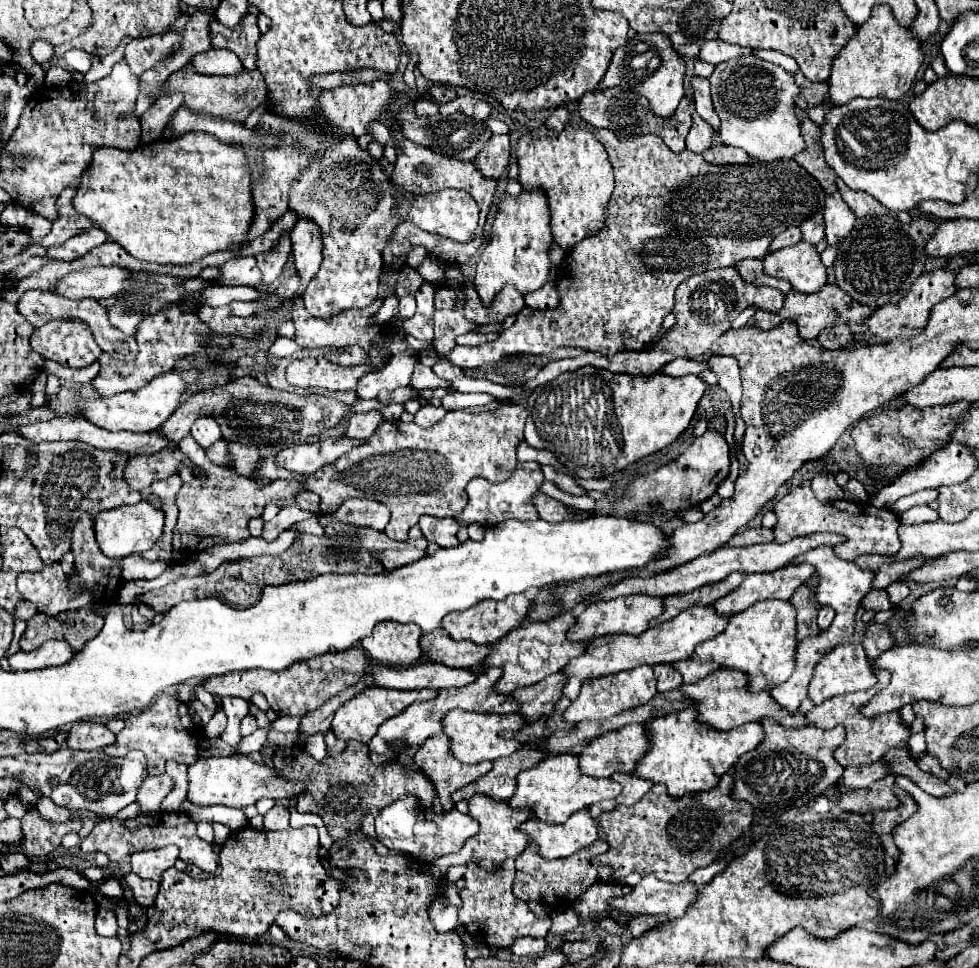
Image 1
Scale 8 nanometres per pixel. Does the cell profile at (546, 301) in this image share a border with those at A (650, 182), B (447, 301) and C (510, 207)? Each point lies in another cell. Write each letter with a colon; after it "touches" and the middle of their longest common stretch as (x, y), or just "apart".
A: touches (548, 308)
B: apart
C: touches (537, 288)

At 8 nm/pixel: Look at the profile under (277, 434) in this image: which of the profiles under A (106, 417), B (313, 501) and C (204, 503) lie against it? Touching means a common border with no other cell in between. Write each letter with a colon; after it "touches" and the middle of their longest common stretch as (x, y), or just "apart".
A: touches (171, 414)
B: apart
C: touches (182, 437)

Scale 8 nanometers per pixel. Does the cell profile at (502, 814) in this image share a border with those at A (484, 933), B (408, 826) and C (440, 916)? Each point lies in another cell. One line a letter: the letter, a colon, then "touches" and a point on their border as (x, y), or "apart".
A: touches (495, 867)
B: touches (470, 836)
C: apart

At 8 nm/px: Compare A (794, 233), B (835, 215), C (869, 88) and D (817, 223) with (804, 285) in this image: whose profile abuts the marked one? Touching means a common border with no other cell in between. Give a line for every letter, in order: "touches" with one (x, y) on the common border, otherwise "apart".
A: touches (786, 246)
B: touches (822, 262)
C: apart
D: touches (809, 242)

